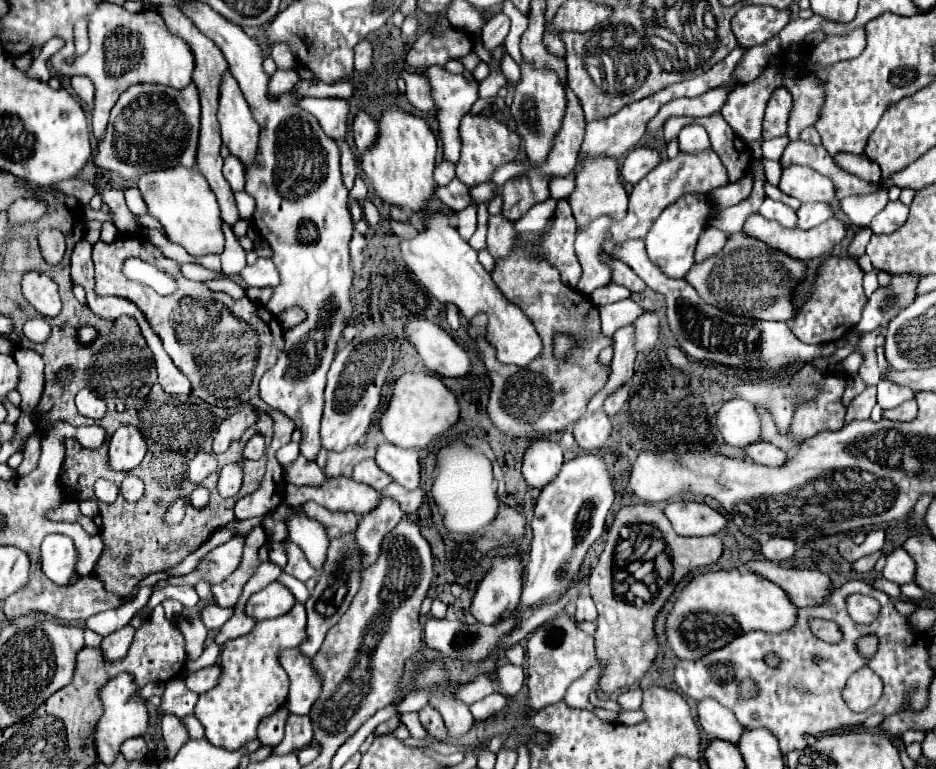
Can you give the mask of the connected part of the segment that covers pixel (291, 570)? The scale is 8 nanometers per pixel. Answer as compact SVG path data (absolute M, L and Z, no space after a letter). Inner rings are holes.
M287 541L287 567L283 567L283 571L301 581L307 581L309 577L315 575L315 569L307 563L303 551L291 541Z

